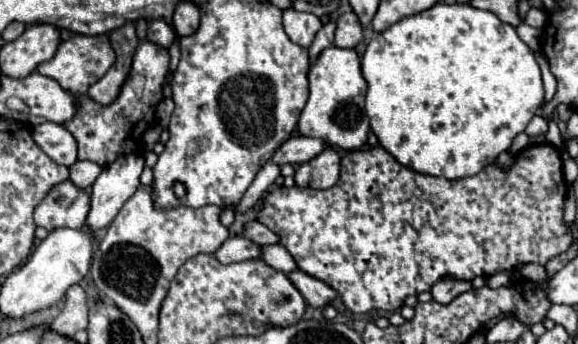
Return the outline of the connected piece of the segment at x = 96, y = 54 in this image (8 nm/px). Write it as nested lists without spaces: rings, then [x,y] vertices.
[[[74,36],[66,42],[62,42],[58,46],[58,52],[52,60],[48,62],[42,62],[36,72],[42,74],[42,76],[48,76],[48,78],[54,78],[64,90],[72,92],[74,96],[82,96],[88,92],[88,88],[98,80],[102,78],[108,68],[114,64],[116,56],[114,56],[114,50],[110,48],[110,40],[108,36]]]

